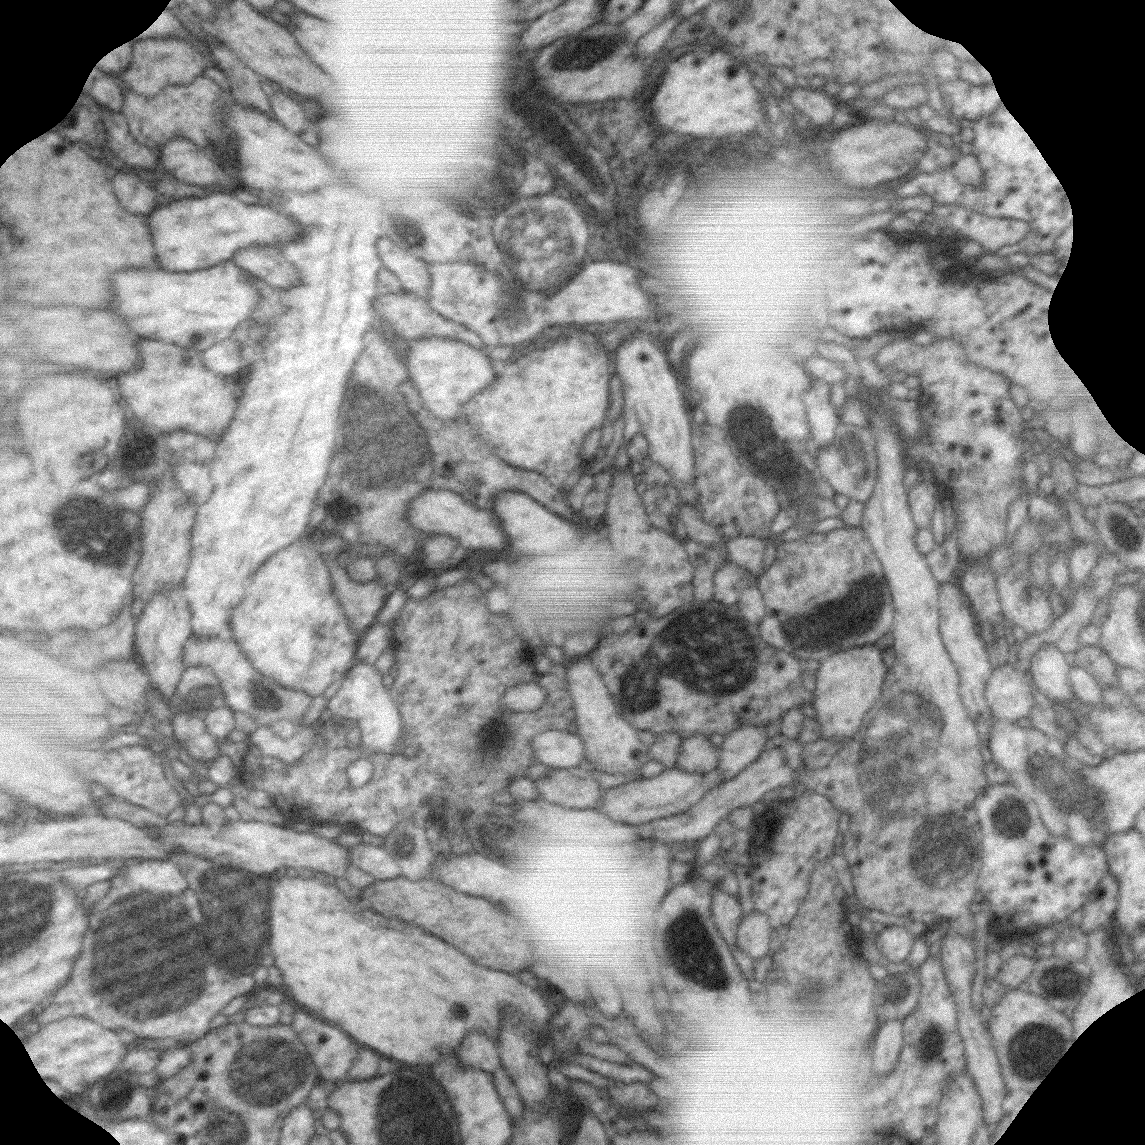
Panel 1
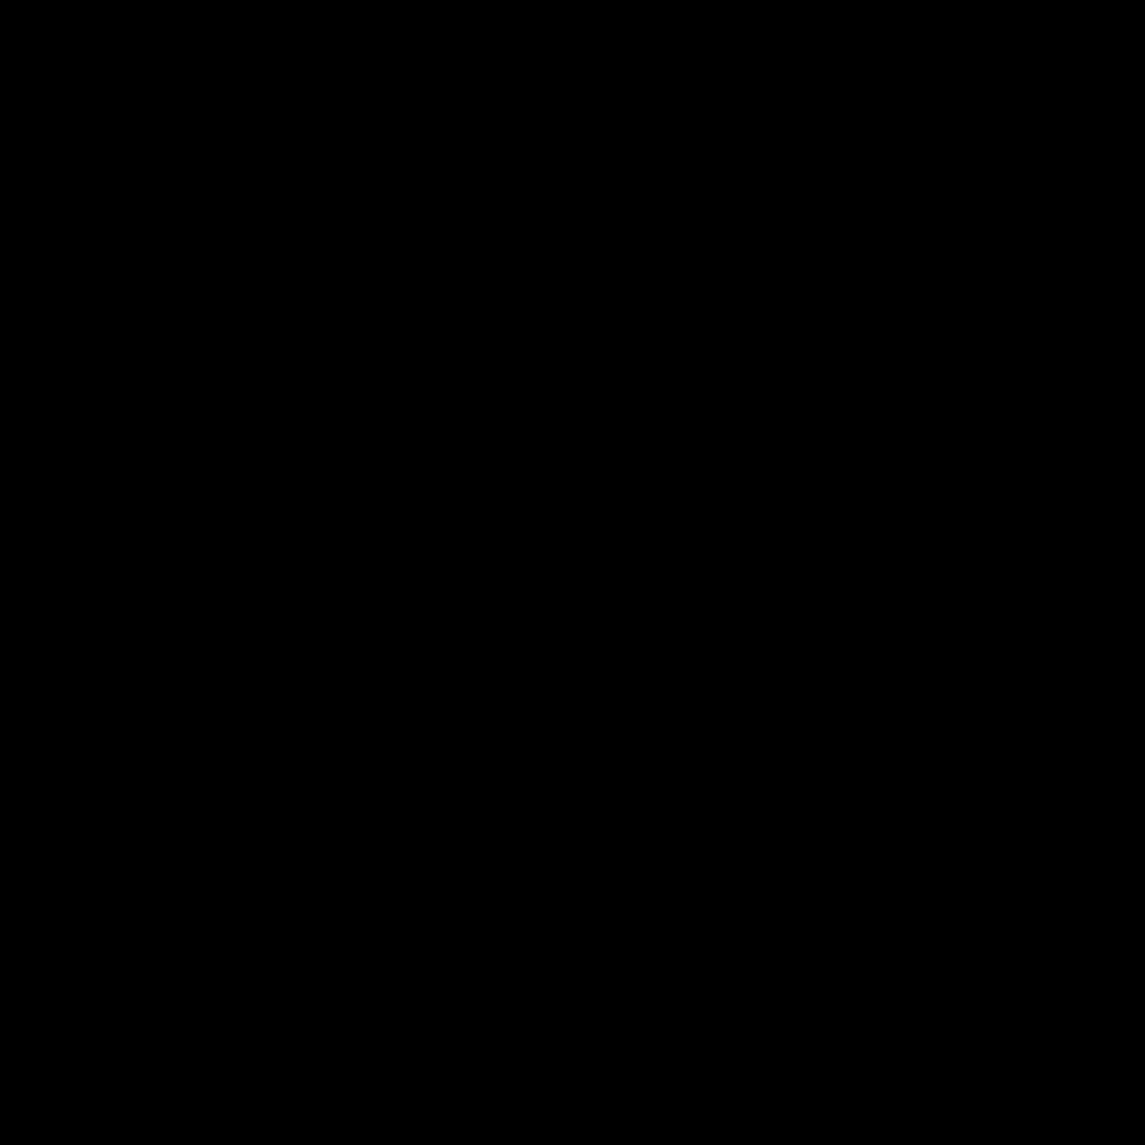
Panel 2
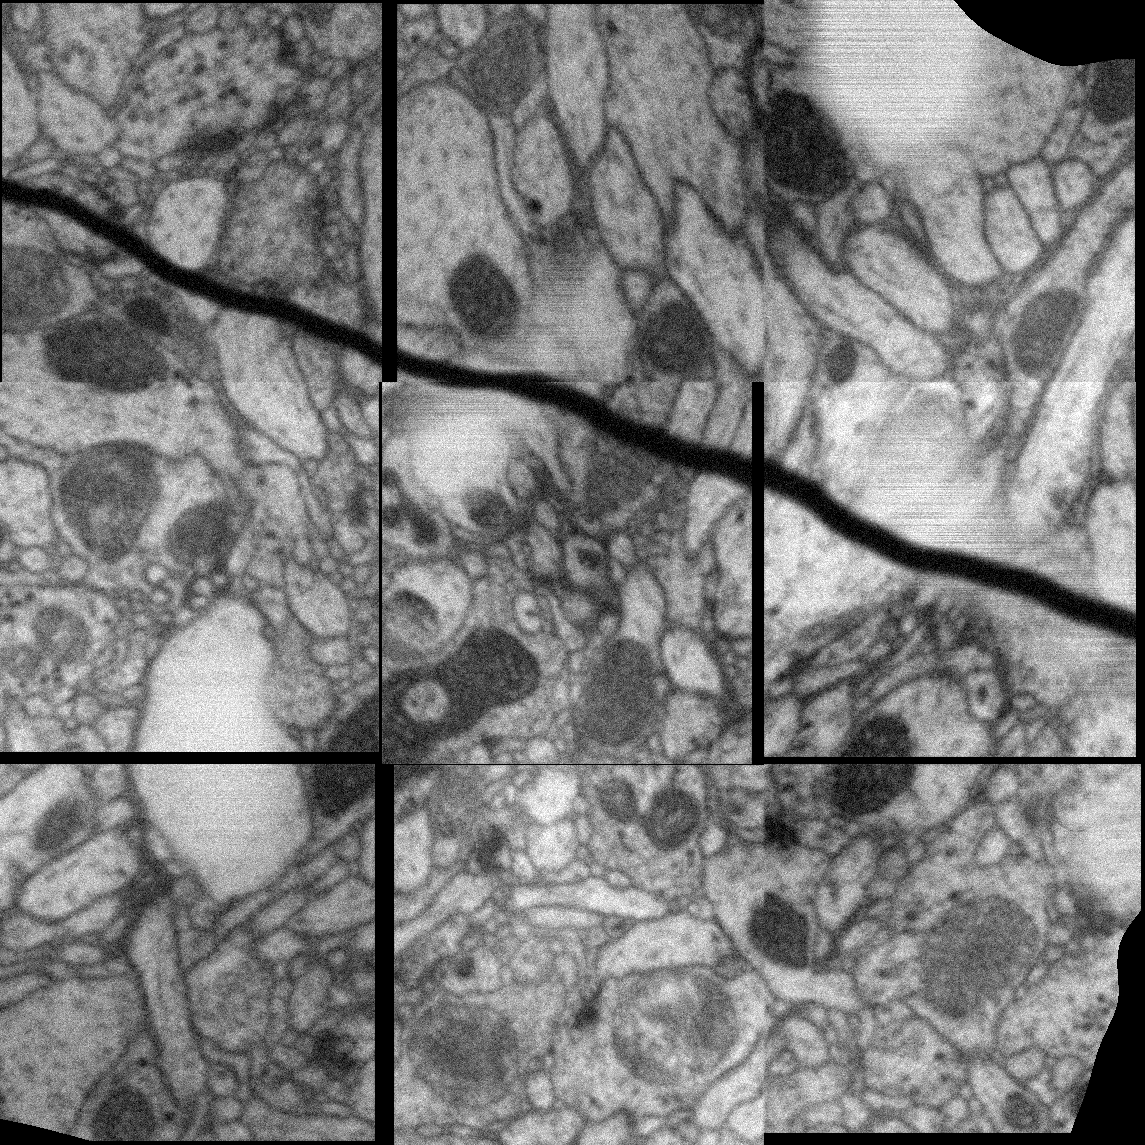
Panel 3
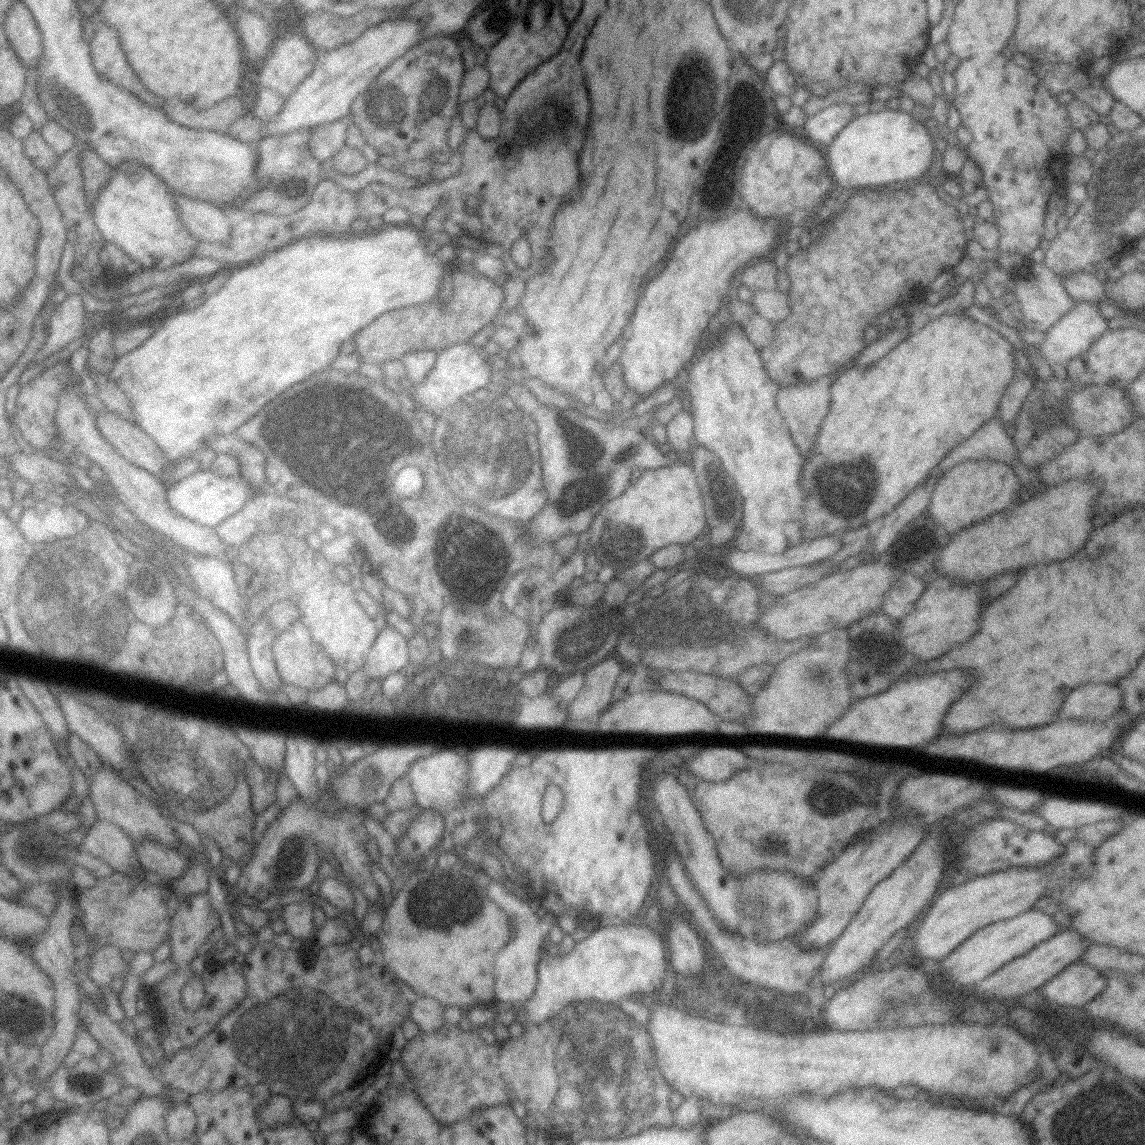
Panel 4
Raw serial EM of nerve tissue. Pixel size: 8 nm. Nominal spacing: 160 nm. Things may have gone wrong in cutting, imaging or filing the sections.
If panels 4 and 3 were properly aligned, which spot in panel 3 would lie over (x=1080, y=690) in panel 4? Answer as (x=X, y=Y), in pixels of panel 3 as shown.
(x=712, y=117)

